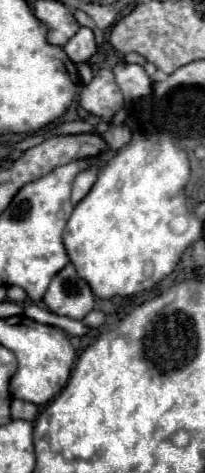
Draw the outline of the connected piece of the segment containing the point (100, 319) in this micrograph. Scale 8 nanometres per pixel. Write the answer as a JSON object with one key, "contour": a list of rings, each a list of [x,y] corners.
{"contour":[[[93,310],[93,312],[89,312],[89,314],[83,318],[83,324],[91,326],[91,328],[99,328],[105,320],[107,320],[105,312],[101,312],[101,310]]]}

